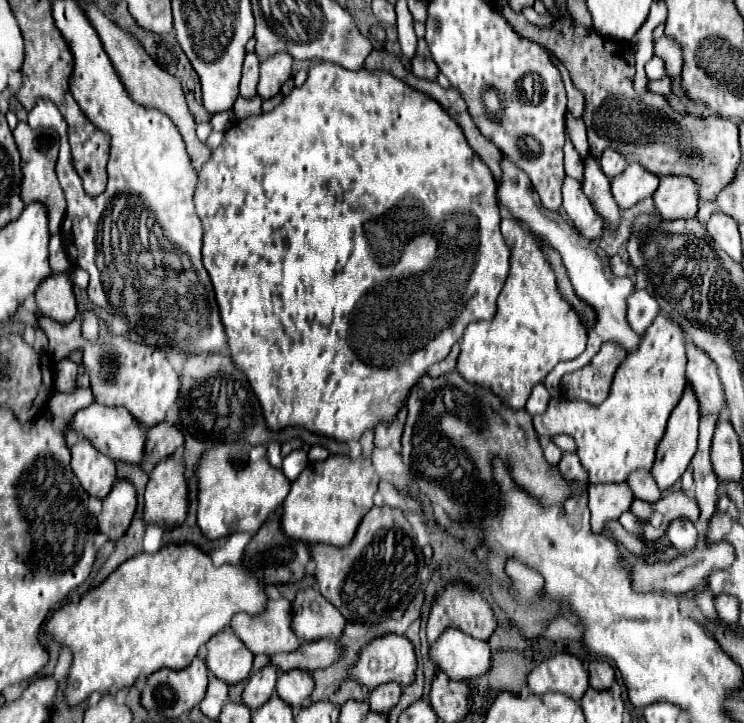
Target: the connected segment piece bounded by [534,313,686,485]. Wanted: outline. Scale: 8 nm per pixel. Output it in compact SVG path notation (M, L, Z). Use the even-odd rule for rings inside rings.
M662 313L654 319L648 331L642 335L642 341L636 351L630 351L626 359L620 363L612 391L602 405L590 405L584 401L568 401L564 397L552 397L546 413L534 417L534 429L538 437L552 439L556 435L572 435L578 445L578 457L582 467L588 471L590 483L624 483L624 477L636 469L652 469L654 453L658 449L660 439L664 437L668 417L672 409L678 405L682 391L686 385L686 337L680 327L670 323Z

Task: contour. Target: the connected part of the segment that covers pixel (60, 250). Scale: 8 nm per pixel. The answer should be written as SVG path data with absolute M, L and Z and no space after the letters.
M60 235L50 237L50 265L58 273L70 269L70 259L68 259L68 253L66 253L62 241L60 241Z

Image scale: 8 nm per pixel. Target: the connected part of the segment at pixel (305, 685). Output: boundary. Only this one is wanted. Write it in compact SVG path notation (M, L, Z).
M290 671L290 673L280 673L276 681L276 693L280 699L284 699L292 707L302 707L314 689L314 681L308 671Z

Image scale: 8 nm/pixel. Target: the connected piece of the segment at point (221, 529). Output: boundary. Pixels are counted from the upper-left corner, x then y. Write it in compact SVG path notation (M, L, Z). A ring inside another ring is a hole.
M222 443L202 453L198 471L196 523L206 539L222 539L236 531L256 533L288 493L288 477L268 463L264 445Z

